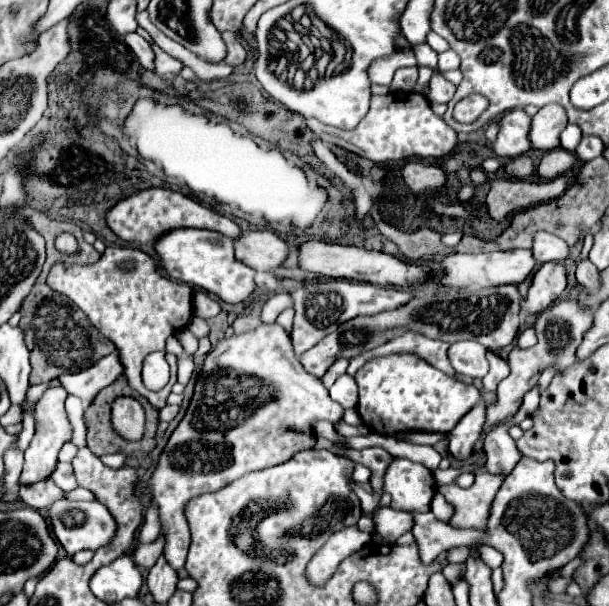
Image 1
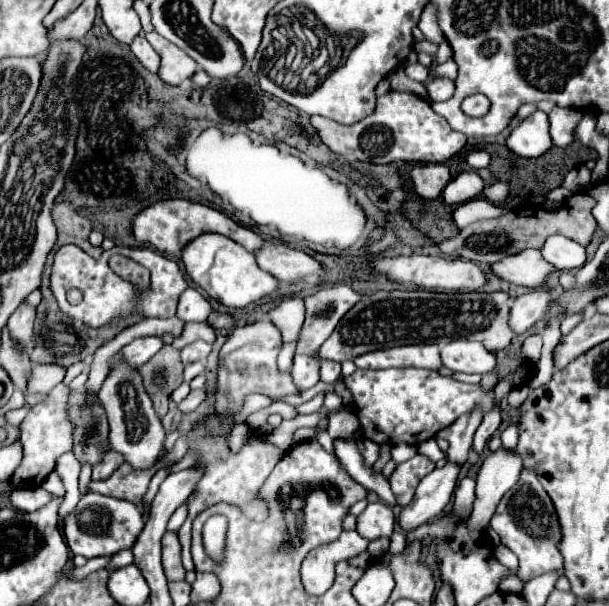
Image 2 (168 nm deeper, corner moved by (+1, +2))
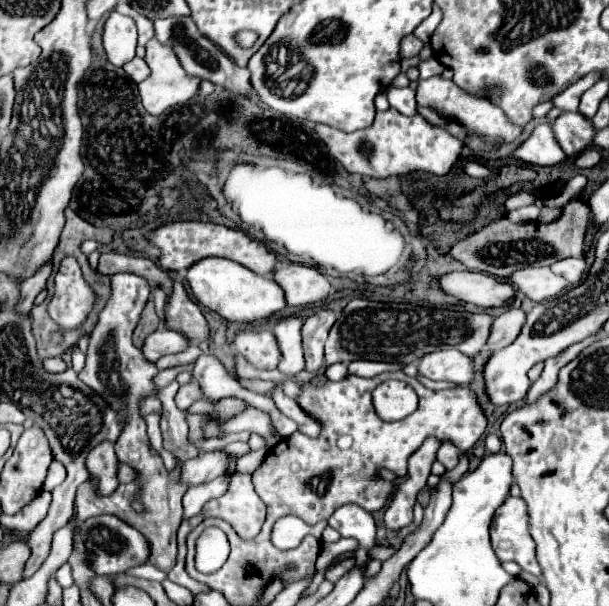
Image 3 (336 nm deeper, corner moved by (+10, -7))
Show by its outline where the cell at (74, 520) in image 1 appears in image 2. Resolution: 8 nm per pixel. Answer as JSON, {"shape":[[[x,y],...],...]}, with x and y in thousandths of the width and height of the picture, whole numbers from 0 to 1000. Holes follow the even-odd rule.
{"shape":[[[143,810],[133,817],[123,843],[103,856],[103,880],[120,916],[140,916],[146,922],[163,916],[189,916],[199,906],[215,906],[235,866],[238,860],[225,833]]]}

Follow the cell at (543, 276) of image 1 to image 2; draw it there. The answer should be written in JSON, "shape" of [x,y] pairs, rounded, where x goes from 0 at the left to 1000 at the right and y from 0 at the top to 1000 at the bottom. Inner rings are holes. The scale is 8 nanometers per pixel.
{"shape":[[[875,477],[842,497],[839,507],[839,526],[836,536],[846,550],[865,550],[872,546],[901,513],[905,500],[905,480],[901,477]]]}

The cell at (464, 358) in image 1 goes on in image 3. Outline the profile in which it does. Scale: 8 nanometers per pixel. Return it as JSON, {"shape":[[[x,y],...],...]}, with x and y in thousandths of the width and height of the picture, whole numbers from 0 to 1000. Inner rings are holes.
{"shape":[[[719,578],[690,591],[686,617],[706,627],[736,627],[742,634],[772,634],[775,594],[752,578]]]}

